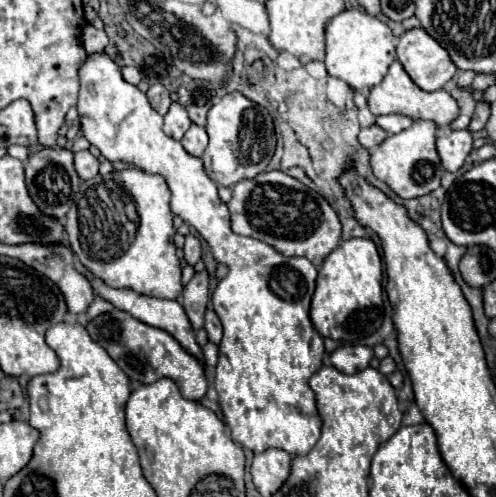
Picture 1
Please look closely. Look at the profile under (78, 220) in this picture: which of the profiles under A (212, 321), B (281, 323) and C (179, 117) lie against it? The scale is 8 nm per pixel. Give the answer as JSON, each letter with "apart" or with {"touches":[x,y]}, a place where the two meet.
{"A":"apart","B":{"touches":[159,175]},"C":"apart"}

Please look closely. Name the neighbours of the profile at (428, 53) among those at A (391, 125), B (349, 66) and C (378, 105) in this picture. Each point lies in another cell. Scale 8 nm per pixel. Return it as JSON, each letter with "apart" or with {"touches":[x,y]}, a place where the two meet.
{"A":"apart","B":{"touches":[394,47]},"C":{"touches":[414,81]}}

